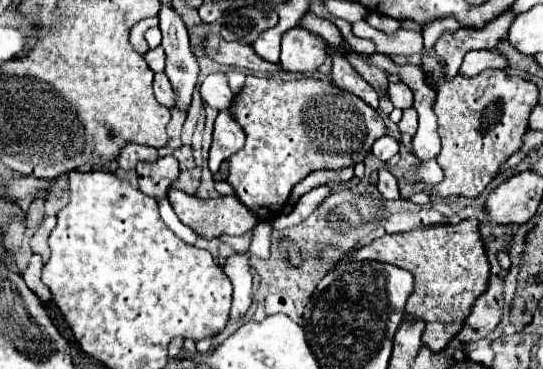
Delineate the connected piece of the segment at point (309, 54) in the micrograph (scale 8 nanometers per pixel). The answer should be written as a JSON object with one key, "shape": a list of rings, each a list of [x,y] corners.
{"shape":[[[294,26],[282,38],[280,66],[286,72],[314,72],[326,60],[326,42],[306,28]]]}

